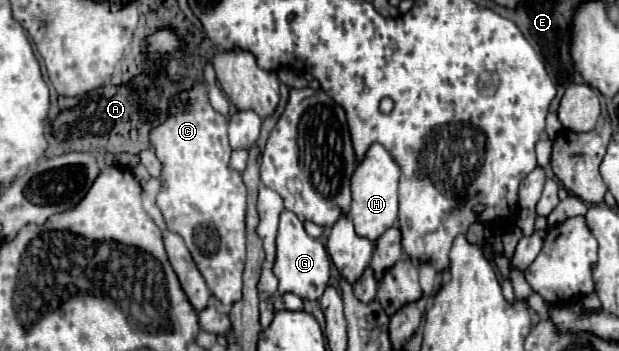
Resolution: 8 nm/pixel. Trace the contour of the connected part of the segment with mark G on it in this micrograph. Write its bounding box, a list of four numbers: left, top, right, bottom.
[273,209,331,299]

